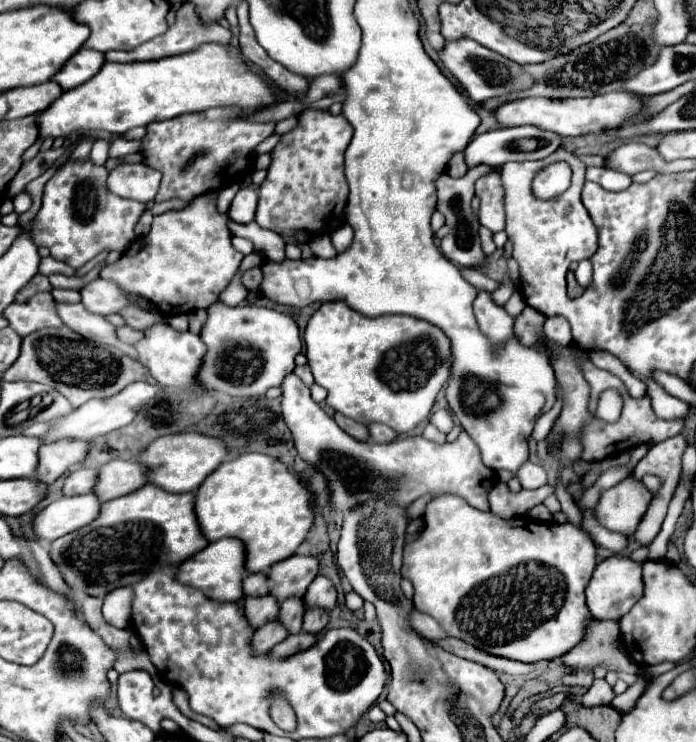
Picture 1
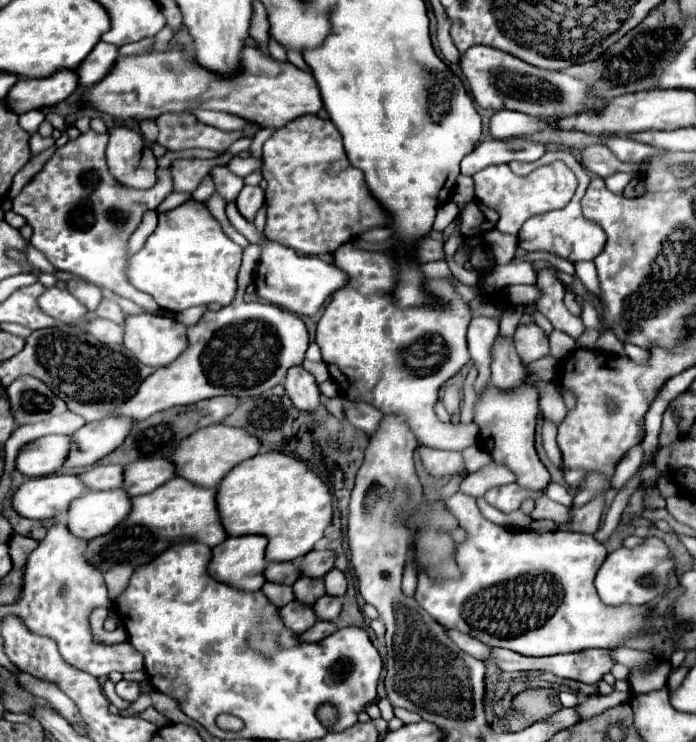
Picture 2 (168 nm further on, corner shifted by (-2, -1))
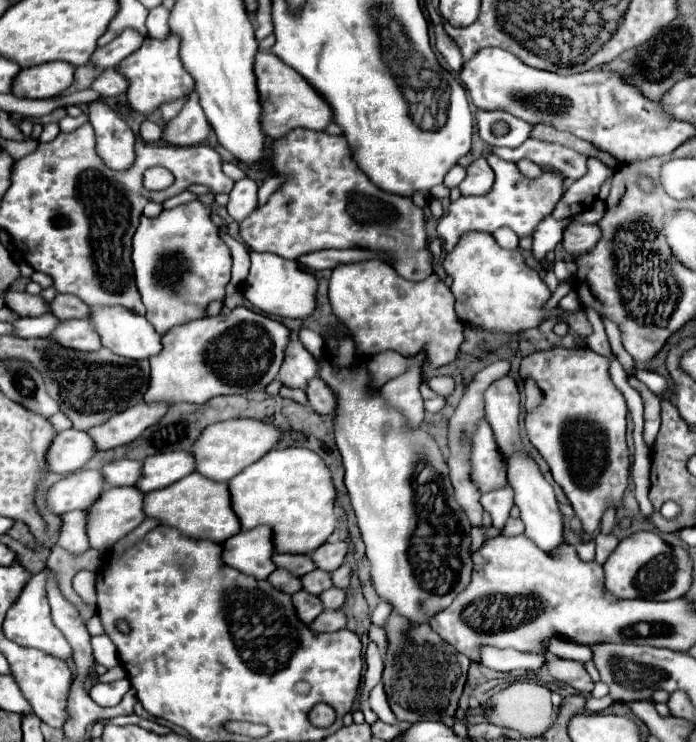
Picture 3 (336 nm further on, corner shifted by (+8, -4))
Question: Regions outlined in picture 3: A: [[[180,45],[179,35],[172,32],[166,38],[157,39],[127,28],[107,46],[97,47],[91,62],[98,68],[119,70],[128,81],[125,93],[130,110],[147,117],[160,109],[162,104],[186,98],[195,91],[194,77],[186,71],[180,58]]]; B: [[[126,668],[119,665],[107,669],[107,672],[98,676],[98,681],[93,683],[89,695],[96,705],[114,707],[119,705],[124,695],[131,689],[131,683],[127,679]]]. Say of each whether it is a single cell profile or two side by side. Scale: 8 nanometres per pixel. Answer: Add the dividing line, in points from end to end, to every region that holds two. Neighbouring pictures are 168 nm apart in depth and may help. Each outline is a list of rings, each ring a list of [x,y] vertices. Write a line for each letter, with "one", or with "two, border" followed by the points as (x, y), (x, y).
A: two, border (146, 36), (141, 46), (126, 56), (115, 68)
B: two, border (126, 678), (124, 677), (109, 683), (98, 681)

